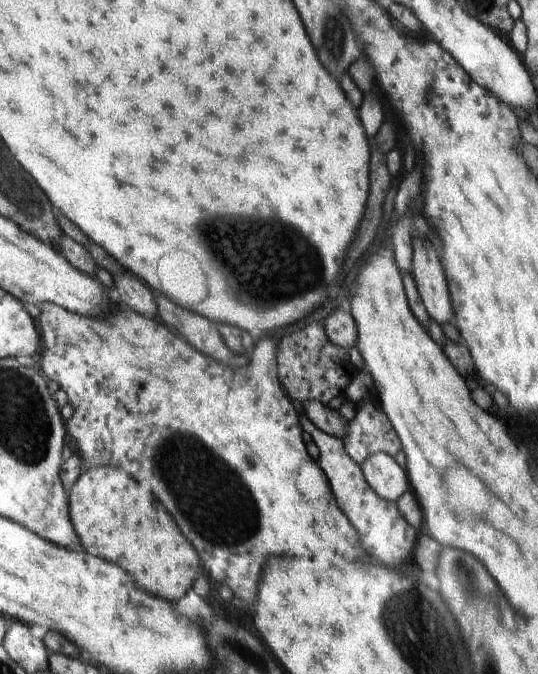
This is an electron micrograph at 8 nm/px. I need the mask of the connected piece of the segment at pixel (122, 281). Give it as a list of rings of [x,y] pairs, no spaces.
[[[131,273],[113,276],[114,293],[121,302],[127,304],[134,312],[143,317],[156,319],[156,304],[154,294],[139,279],[132,276]]]

